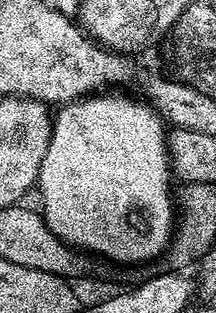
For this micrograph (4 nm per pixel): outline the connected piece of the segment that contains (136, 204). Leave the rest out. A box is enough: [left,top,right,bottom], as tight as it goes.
[38,93,174,265]

